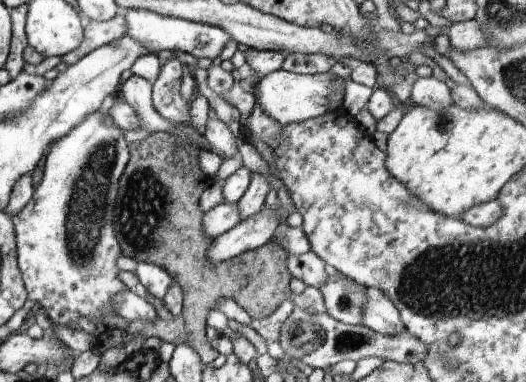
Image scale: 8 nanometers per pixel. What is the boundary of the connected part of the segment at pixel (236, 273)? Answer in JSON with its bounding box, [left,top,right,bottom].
[96,132,292,354]

